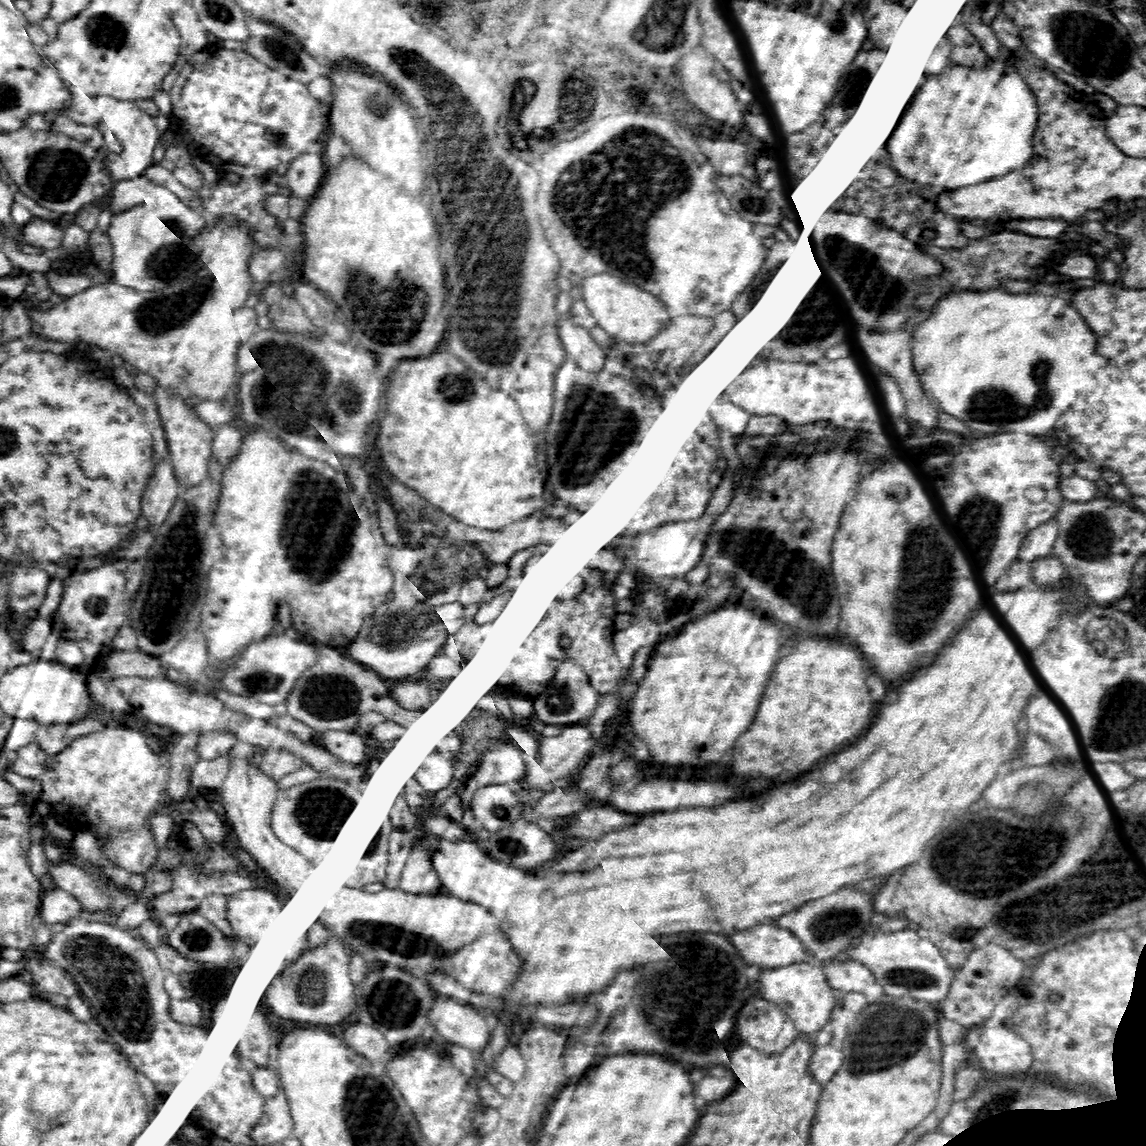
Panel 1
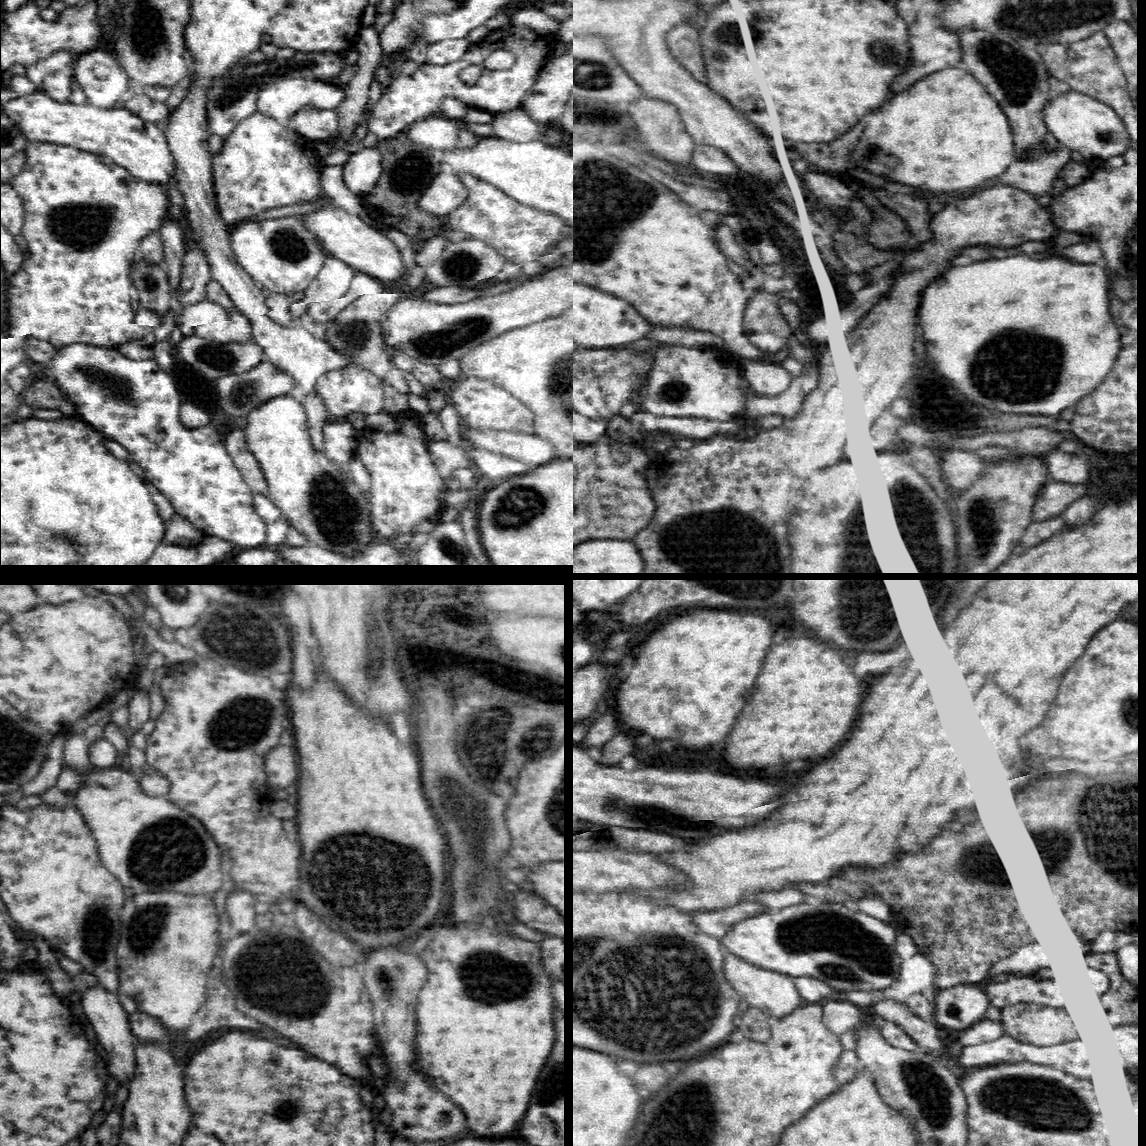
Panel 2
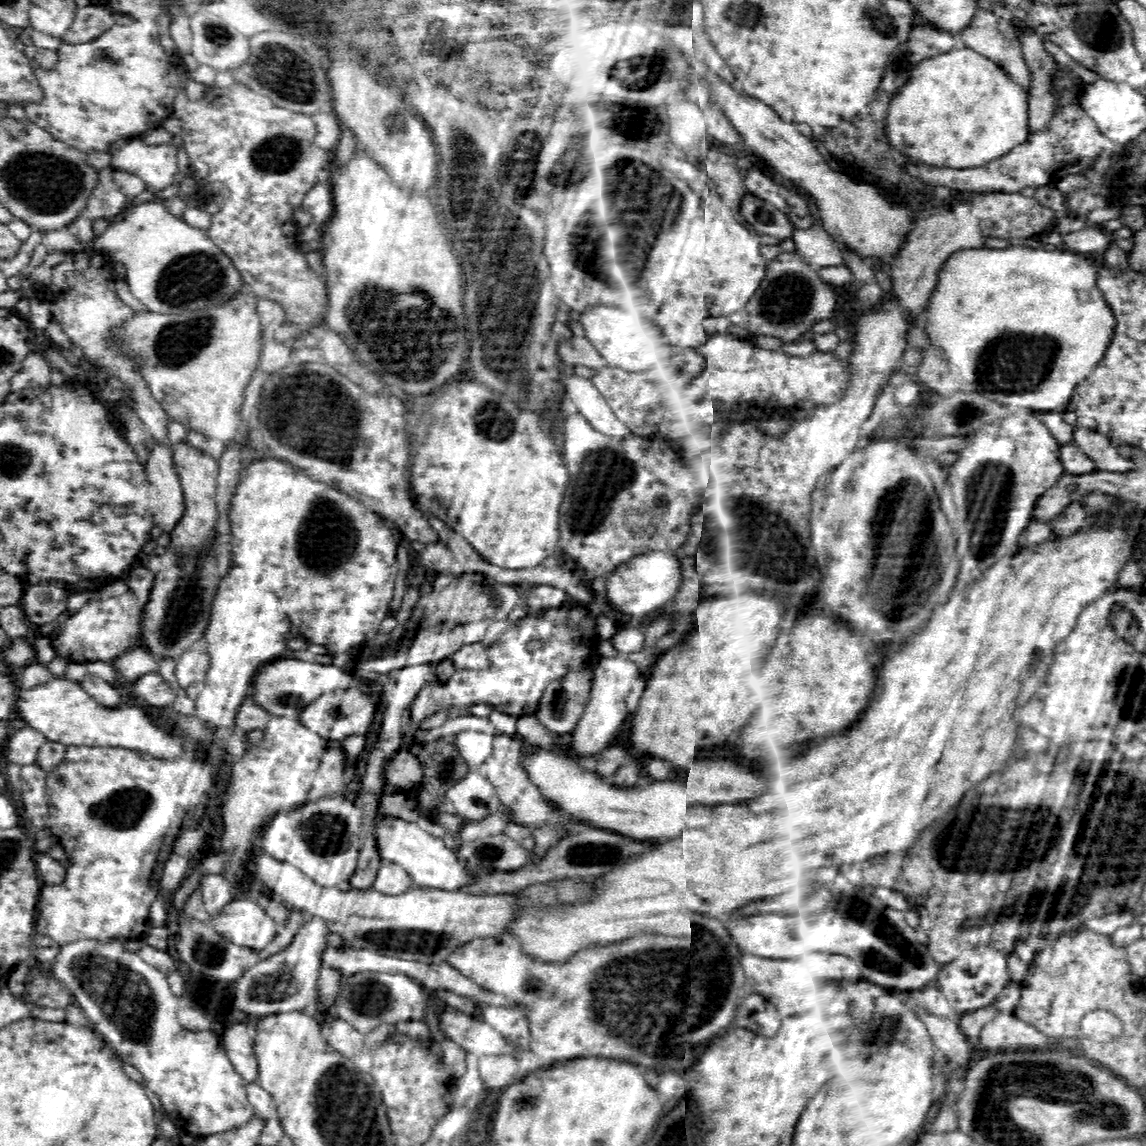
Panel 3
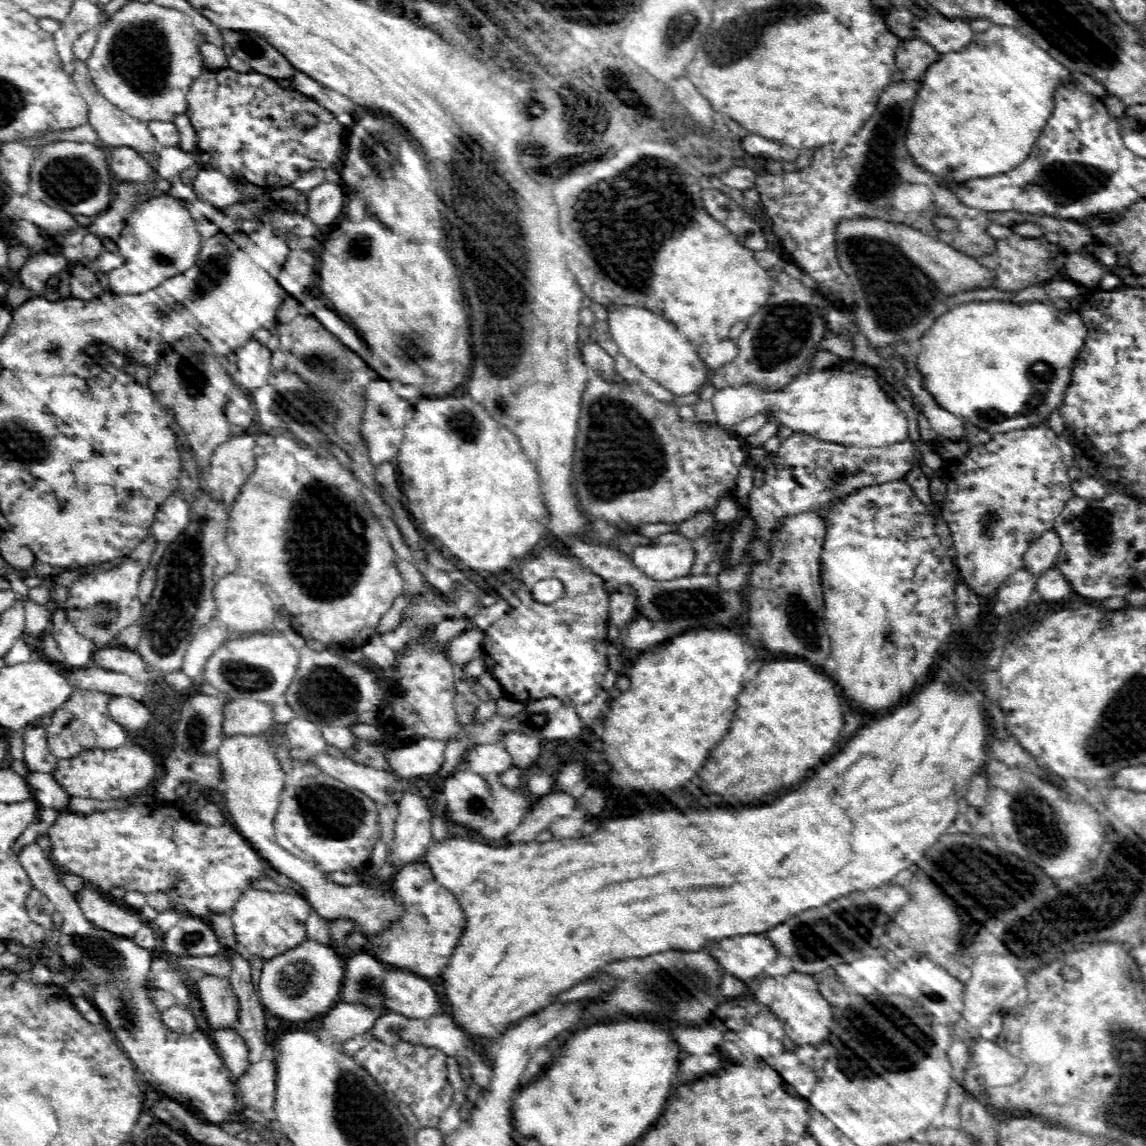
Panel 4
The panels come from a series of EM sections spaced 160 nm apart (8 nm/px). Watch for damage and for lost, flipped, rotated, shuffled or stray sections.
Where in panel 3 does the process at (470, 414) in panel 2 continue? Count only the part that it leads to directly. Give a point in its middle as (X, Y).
(513, 1025)

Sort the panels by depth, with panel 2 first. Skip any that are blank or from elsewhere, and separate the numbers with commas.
2, 3, 1, 4

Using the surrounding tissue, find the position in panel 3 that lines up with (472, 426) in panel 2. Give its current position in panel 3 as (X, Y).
(480, 1024)

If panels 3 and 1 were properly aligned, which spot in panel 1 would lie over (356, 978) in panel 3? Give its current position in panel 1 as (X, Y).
(377, 979)

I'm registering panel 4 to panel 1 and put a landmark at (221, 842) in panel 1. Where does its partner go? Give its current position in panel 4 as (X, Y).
(223, 838)

